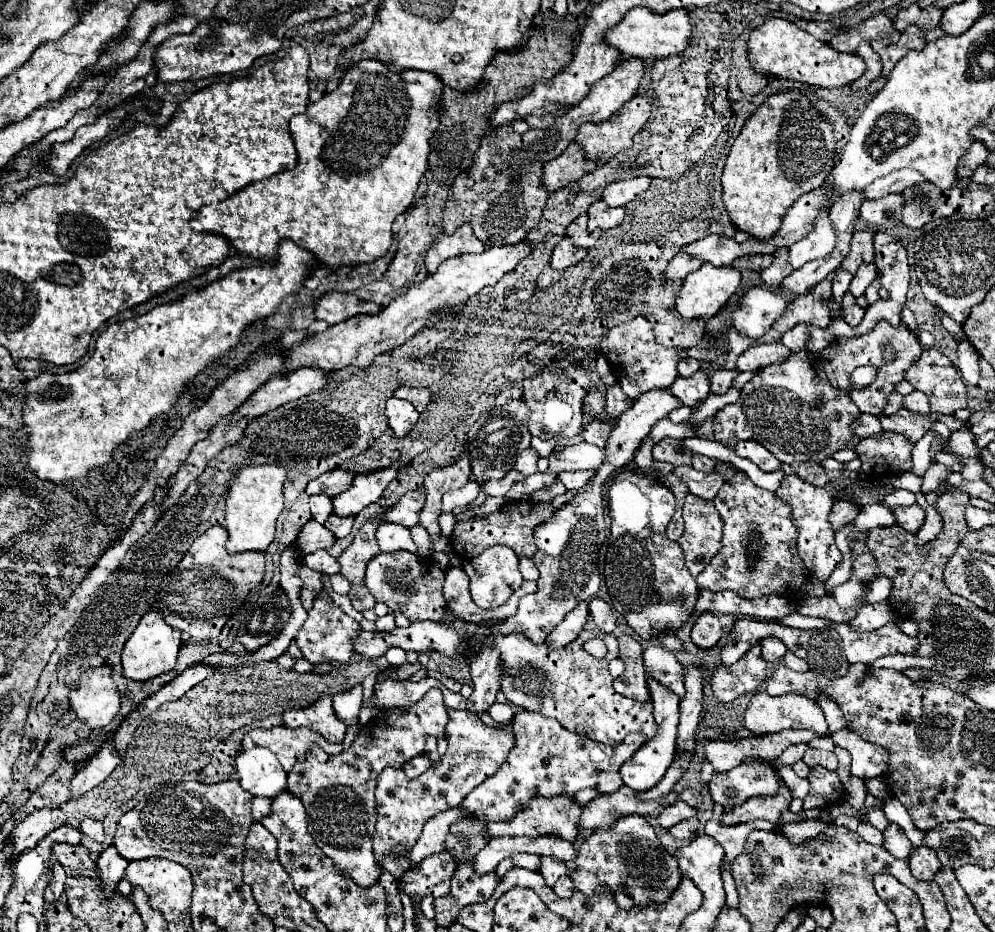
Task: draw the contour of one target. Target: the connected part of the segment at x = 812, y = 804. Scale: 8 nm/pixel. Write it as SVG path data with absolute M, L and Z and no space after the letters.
M813 767L807 777L811 789L809 795L803 799L803 809L815 809L815 807L827 807L833 803L839 803L843 799L843 785L839 783L837 773L831 773L823 767Z

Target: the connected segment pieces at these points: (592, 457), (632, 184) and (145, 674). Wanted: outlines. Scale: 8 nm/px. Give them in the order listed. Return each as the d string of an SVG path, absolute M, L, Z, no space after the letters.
M575 443L565 447L559 455L549 457L549 471L561 473L561 471L579 471L579 469L599 469L599 465L605 461L605 449L589 443Z
M633 177L633 179L625 179L625 181L617 181L605 187L603 191L603 201L611 207L621 207L627 205L629 201L633 201L639 193L647 191L651 185L651 177Z
M149 611L139 621L133 635L127 639L123 649L123 677L133 681L147 681L165 671L173 671L177 663L177 651L181 647L181 633L163 621L159 611Z

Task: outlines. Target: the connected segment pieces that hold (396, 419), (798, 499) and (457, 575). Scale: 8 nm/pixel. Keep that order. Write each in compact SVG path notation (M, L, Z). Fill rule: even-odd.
M391 397L387 401L385 415L389 419L389 427L395 433L395 437L405 437L419 419L419 413L415 413L415 407L409 401L403 401L397 397Z
M785 475L781 485L779 485L779 489L775 491L777 497L783 497L783 501L791 505L791 519L793 519L793 525L797 527L797 531L799 531L799 537L797 537L799 557L803 559L807 569L819 581L827 581L829 575L833 573L833 569L837 567L837 563L843 557L841 551L835 545L835 539L833 539L835 533L833 533L833 529L831 529L831 525L827 521L829 511L833 507L833 499L831 497L835 497L835 491L845 489L849 485L855 485L855 483L867 483L867 479L863 479L863 477L857 477L857 479L839 477L839 479L831 481L825 487L813 487L813 485L807 485L805 481L799 481L799 477L795 477L795 475Z
M449 567L447 575L445 575L445 583L443 583L443 595L447 601L447 607L463 621L469 623L489 623L493 619L505 619L511 617L511 613L515 613L517 609L517 601L525 595L525 593L535 593L537 591L537 583L535 581L523 581L521 587L509 597L509 601L497 609L481 609L473 603L471 595L469 595L469 581L465 577L465 571L459 567Z

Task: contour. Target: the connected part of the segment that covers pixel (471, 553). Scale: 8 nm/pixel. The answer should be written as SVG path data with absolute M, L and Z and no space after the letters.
M507 501L507 507L491 513L485 519L479 521L461 521L455 525L455 531L451 535L451 547L453 553L465 561L471 557L477 557L485 549L493 545L507 545L511 547L519 557L533 557L535 555L535 541L533 541L533 529L547 521L553 515L553 505L551 503L533 503L533 501Z

